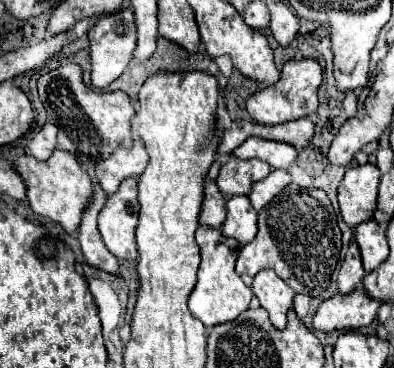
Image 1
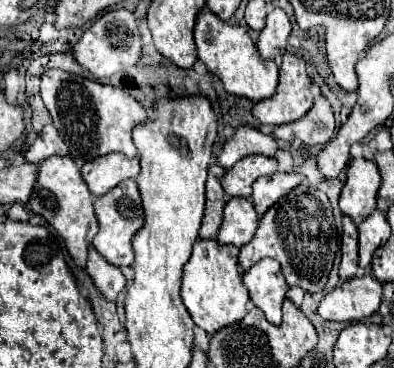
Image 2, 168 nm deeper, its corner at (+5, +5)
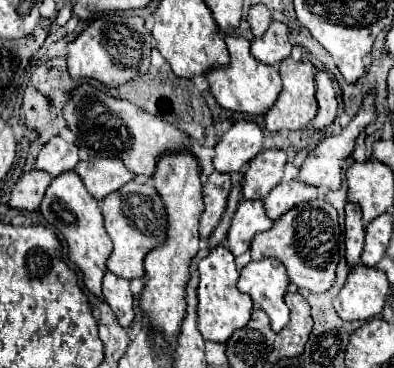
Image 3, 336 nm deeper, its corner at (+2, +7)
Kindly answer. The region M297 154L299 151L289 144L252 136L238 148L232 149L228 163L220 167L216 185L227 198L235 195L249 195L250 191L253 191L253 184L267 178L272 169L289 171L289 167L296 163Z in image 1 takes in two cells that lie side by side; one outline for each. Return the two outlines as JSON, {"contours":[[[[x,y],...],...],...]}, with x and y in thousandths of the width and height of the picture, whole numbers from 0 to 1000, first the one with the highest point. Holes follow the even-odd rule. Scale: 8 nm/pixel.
{"contours":[[[[647,370],[627,378],[586,413],[586,421],[599,424],[607,435],[668,435],[668,440],[685,446],[690,459],[726,465],[734,465],[734,454],[751,443],[754,418],[759,410],[751,410],[751,402],[734,391]]],[[[586,421],[579,443],[558,454],[548,503],[581,538],[632,530],[642,500],[670,489],[690,467],[685,446],[668,435],[607,435]]]]}

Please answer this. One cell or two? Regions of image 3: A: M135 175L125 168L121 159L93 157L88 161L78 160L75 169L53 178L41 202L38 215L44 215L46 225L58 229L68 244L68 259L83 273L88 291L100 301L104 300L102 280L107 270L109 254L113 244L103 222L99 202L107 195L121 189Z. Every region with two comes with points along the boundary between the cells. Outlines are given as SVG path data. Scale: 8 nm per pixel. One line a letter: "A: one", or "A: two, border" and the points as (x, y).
A: two, border (73, 169), (85, 189), (98, 202)

